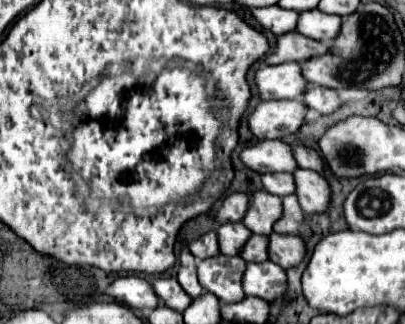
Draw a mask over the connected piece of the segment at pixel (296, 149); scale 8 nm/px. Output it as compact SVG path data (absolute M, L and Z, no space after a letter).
M293 144L291 148L293 148L293 158L295 158L297 166L301 166L301 168L311 168L311 170L321 172L323 160L321 160L321 156L319 156L313 148L307 148L307 146L303 146L303 144Z

